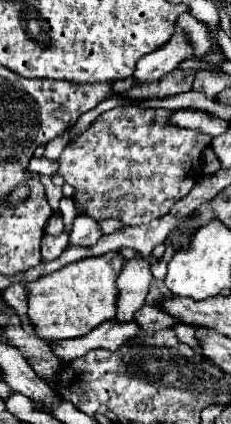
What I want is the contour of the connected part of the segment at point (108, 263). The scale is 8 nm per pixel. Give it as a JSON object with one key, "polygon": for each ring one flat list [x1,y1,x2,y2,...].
{"polygon":[[116,252,92,256,66,264,64,268,28,284,28,316,42,340,78,338,98,324,116,318,118,288,116,278,122,272,126,258]]}

